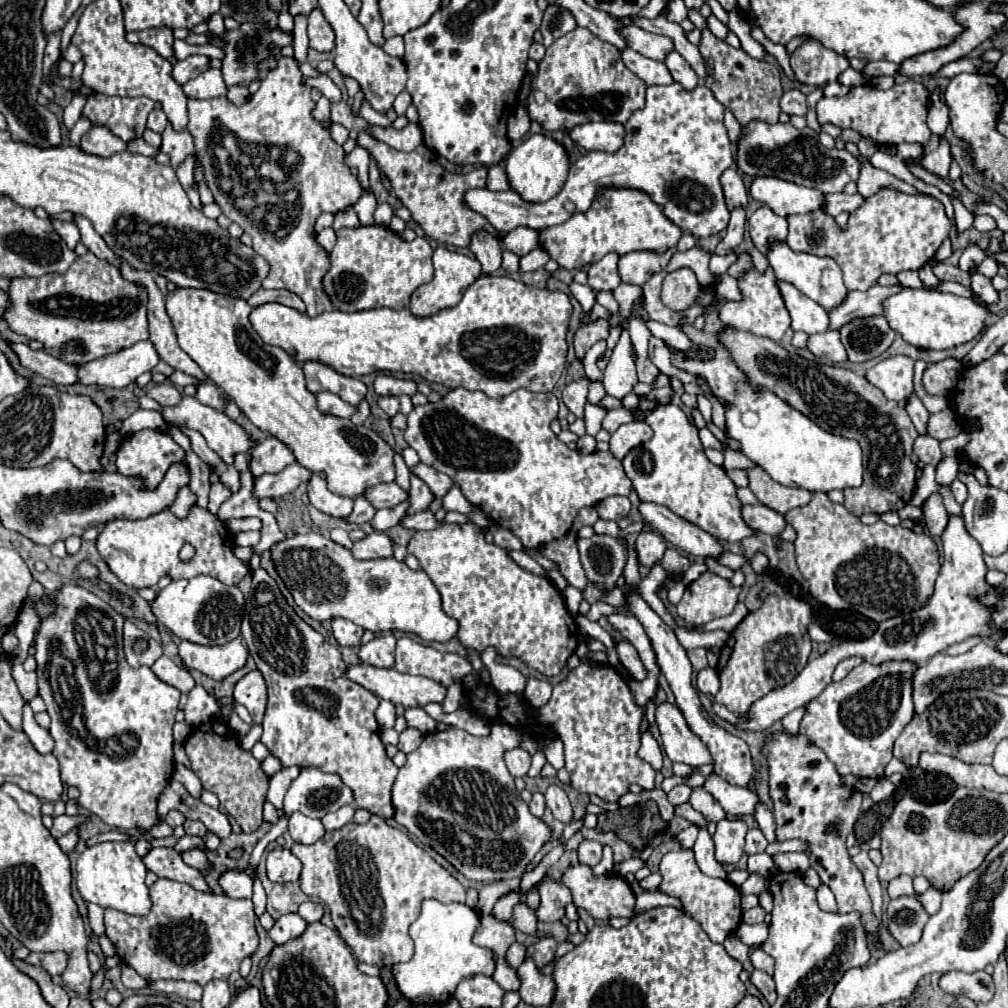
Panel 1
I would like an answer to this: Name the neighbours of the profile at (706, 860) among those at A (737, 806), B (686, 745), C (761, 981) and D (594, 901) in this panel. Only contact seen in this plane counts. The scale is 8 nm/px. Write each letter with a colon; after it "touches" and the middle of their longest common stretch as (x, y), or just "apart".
A: apart
B: apart
C: apart
D: apart

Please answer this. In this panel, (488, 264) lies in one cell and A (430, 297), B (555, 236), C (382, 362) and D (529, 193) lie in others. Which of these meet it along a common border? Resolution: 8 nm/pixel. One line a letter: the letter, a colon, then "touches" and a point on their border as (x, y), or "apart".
A: touches (479, 263)
B: apart
C: touches (490, 274)
D: apart

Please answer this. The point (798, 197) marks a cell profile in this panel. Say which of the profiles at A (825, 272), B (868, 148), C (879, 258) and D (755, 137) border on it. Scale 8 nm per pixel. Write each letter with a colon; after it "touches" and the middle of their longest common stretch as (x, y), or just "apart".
A: apart
B: apart
C: touches (803, 213)
D: touches (792, 182)

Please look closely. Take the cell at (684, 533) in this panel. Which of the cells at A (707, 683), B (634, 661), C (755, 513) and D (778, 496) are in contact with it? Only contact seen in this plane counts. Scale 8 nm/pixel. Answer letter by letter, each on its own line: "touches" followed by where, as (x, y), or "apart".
A: apart
B: apart
C: apart
D: apart

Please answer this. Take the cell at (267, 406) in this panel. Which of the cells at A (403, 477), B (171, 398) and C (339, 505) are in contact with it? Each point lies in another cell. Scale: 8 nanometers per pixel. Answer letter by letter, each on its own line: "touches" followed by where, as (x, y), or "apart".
A: touches (394, 466)
B: apart
C: touches (329, 489)

